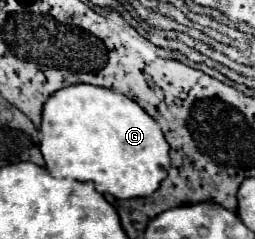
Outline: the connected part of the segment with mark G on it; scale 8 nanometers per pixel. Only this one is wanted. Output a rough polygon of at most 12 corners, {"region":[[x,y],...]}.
{"region":[[112,89],[56,91],[40,151],[54,177],[116,199],[170,169],[158,123]]}

